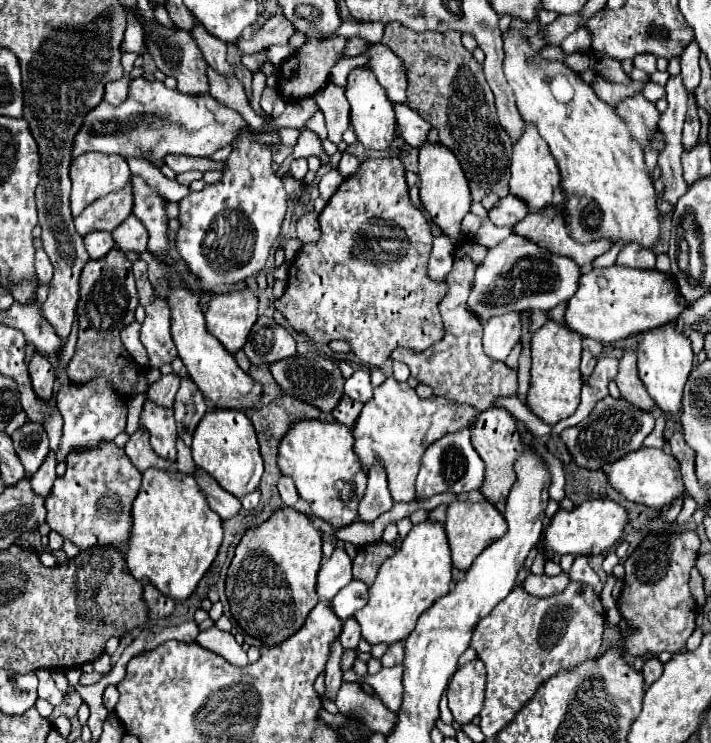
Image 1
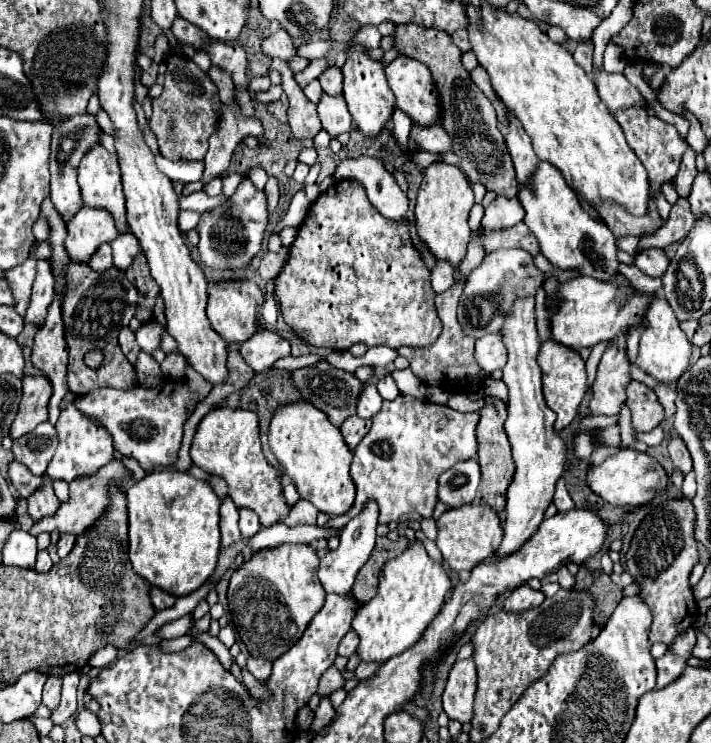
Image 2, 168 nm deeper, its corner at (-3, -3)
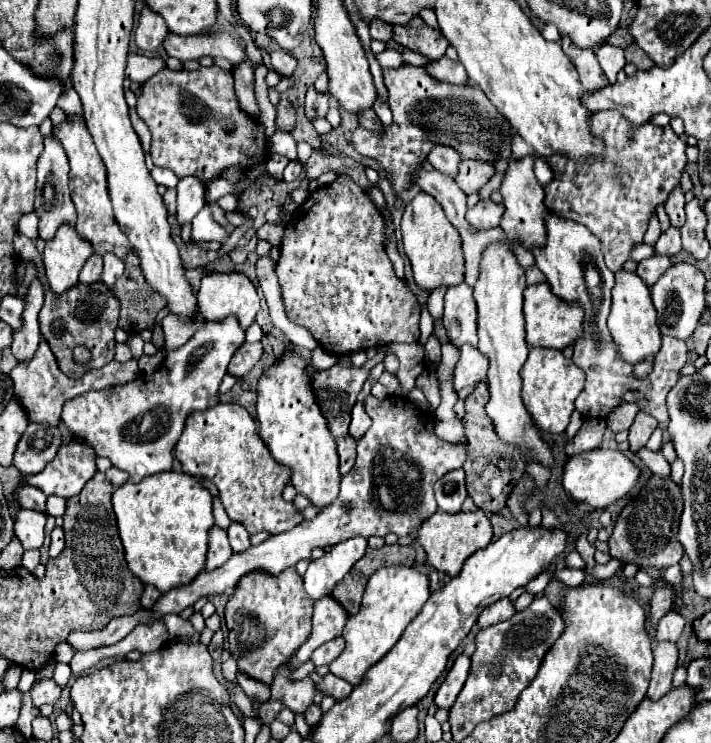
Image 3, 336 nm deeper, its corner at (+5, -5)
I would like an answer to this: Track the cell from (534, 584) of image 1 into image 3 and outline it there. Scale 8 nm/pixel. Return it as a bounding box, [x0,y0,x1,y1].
[478,598,516,628]

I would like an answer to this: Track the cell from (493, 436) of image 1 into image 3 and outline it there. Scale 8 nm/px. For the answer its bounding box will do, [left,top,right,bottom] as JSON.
[462,382,526,512]

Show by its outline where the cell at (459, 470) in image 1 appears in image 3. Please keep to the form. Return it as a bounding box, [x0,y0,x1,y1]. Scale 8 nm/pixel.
[434,470,468,514]

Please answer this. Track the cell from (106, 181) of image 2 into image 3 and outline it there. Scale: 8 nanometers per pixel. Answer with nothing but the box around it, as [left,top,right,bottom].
[52,116,132,258]

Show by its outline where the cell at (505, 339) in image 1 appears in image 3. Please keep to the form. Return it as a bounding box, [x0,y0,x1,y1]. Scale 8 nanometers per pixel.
[454,344,488,392]

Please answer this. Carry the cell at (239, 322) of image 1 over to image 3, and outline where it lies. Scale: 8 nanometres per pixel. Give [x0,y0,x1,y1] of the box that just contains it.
[198,272,260,330]

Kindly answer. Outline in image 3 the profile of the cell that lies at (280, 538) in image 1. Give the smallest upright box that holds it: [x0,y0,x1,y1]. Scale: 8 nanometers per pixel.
[226,568,314,684]

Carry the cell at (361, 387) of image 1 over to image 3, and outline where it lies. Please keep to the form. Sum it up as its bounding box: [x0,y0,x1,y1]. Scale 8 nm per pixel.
[350,402,372,440]

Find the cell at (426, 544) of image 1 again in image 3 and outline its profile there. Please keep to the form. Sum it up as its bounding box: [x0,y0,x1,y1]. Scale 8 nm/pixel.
[330,566,430,684]

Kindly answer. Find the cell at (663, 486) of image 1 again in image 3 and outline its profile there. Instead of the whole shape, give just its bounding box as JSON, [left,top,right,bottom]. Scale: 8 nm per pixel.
[562,448,642,508]

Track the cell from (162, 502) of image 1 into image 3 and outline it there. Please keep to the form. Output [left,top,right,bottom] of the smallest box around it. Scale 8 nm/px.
[112,472,214,594]

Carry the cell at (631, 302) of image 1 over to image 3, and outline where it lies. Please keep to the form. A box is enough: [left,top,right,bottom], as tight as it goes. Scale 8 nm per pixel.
[524,282,584,350]

